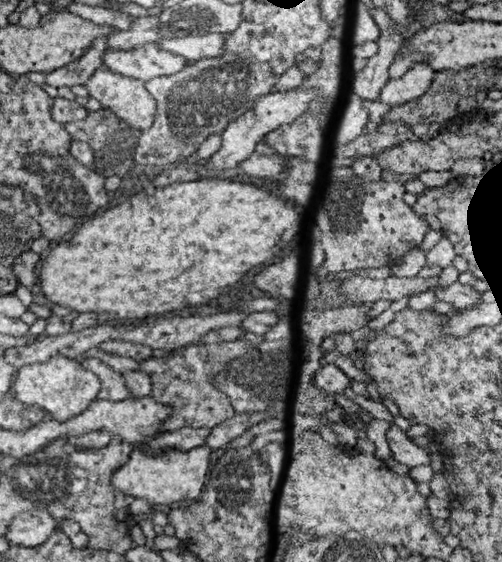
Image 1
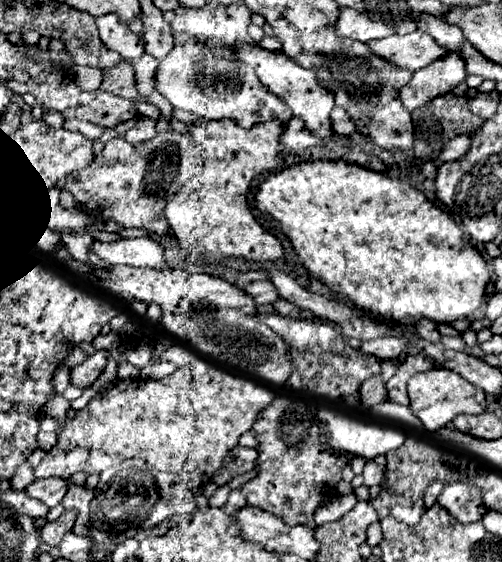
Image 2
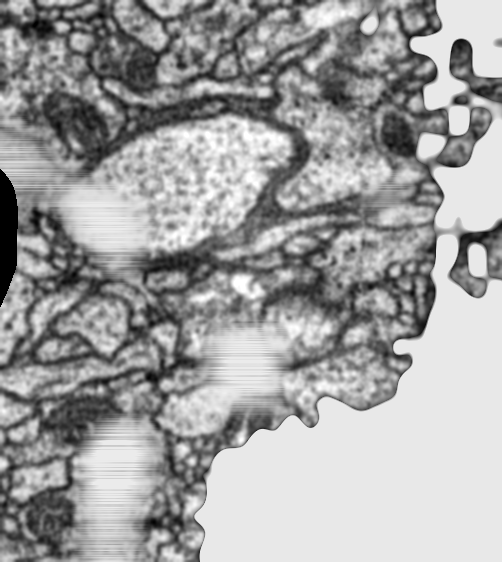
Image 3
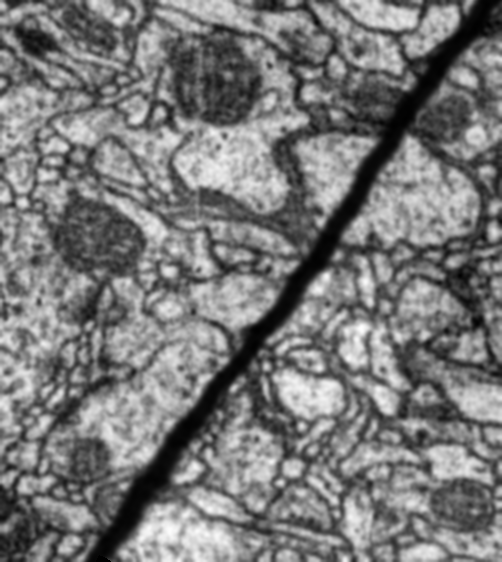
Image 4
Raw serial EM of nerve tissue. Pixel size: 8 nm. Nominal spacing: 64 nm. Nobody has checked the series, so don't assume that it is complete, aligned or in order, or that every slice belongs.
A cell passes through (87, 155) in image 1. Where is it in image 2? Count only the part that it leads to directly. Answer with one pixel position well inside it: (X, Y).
(459, 144)

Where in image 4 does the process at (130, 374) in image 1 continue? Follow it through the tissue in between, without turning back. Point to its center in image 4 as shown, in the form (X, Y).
(352, 340)

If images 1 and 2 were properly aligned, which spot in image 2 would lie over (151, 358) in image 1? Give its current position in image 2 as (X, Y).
(366, 352)

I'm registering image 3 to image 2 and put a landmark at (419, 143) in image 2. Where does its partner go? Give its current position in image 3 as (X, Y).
(147, 88)

